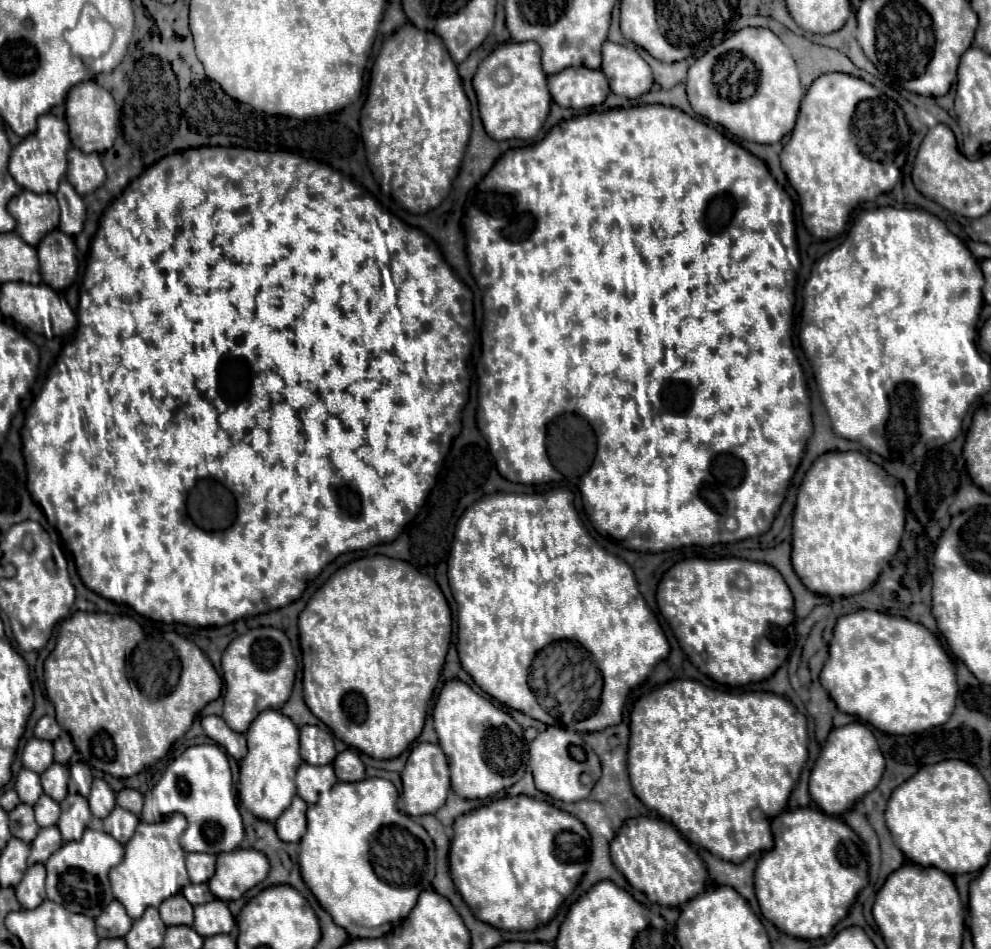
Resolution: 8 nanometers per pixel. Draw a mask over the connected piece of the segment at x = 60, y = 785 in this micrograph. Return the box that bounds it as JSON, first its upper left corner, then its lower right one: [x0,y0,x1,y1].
[41,764,69,802]

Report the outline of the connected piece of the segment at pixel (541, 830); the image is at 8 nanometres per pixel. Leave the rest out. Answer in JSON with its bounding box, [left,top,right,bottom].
[449,794,591,932]

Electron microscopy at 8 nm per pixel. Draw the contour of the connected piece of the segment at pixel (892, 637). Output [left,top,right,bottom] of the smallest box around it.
[819,610,957,734]

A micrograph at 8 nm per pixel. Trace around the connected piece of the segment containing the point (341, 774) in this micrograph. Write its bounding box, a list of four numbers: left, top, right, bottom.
[333,750,365,782]

